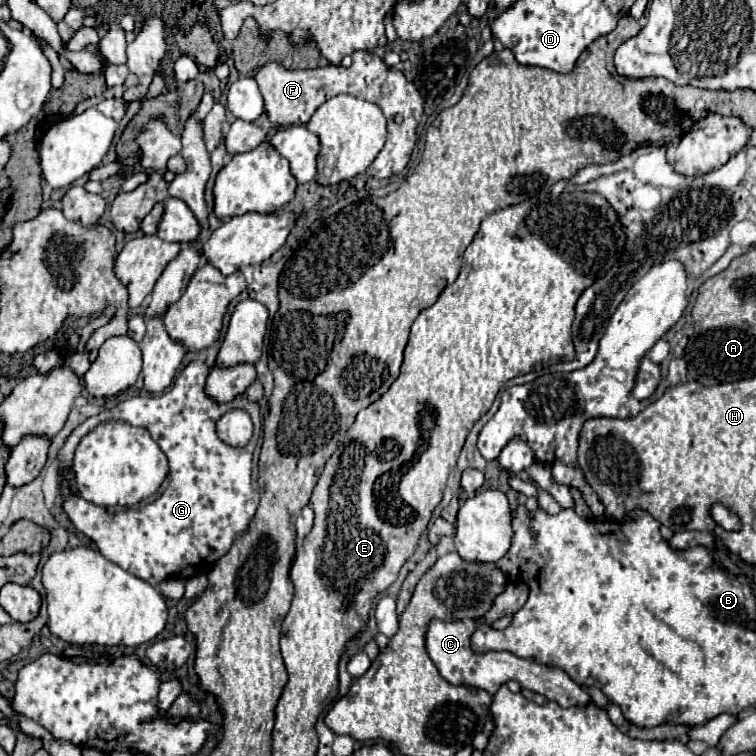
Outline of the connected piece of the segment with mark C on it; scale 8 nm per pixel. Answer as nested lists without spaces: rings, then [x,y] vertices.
[[[433,619],[429,625],[429,631],[427,631],[429,657],[433,659],[441,677],[447,679],[449,683],[485,689],[487,693],[495,695],[501,685],[505,685],[509,679],[515,679],[525,689],[541,693],[547,699],[557,701],[561,707],[571,707],[571,705],[583,707],[583,705],[591,703],[591,697],[587,695],[587,691],[583,687],[579,687],[577,683],[573,683],[569,679],[569,675],[563,673],[561,669],[549,669],[545,665],[531,663],[529,659],[521,659],[521,657],[507,653],[507,651],[501,651],[501,653],[491,651],[485,655],[475,653],[471,649],[471,635],[475,629],[477,629],[477,625],[471,619],[461,619],[461,621],[437,621],[437,619]]]

